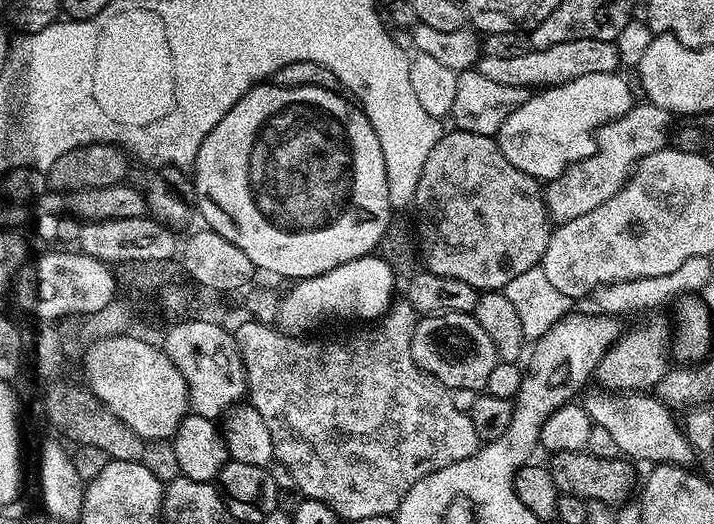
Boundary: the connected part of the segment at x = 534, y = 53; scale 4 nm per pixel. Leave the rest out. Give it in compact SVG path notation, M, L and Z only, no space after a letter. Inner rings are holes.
M582 38L574 42L558 42L558 46L549 48L532 48L518 58L490 58L481 55L478 61L478 70L499 82L502 86L514 86L529 90L543 90L552 85L562 84L568 80L576 79L580 75L591 72L615 72L621 67L620 52L611 40L595 40Z

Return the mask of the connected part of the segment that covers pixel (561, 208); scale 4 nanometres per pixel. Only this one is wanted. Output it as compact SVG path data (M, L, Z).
M640 102L624 117L601 126L595 132L598 149L594 155L570 165L561 176L547 181L544 201L548 215L556 224L565 224L574 218L582 218L582 214L590 214L590 210L602 206L602 202L610 202L610 198L614 198L614 194L618 194L631 178L642 158L666 147L673 124L673 113L649 102Z

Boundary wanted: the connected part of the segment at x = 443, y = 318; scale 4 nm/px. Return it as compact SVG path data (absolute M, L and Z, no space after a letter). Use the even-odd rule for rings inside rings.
M438 314L417 319L412 339L414 362L426 370L435 380L442 382L450 390L465 388L471 394L479 393L490 378L490 370L496 365L494 342L490 342L486 330L478 326L472 314Z

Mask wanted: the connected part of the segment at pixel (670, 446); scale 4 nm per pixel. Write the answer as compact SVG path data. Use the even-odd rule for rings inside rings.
M593 387L593 392L585 391L582 396L584 409L588 411L588 417L592 419L593 425L602 430L606 430L618 446L620 454L623 454L629 461L645 460L645 465L655 466L657 464L682 464L691 465L694 460L694 449L690 441L682 431L678 420L672 416L673 413L662 403L657 400L655 395L645 394L643 392L605 392L603 388Z

